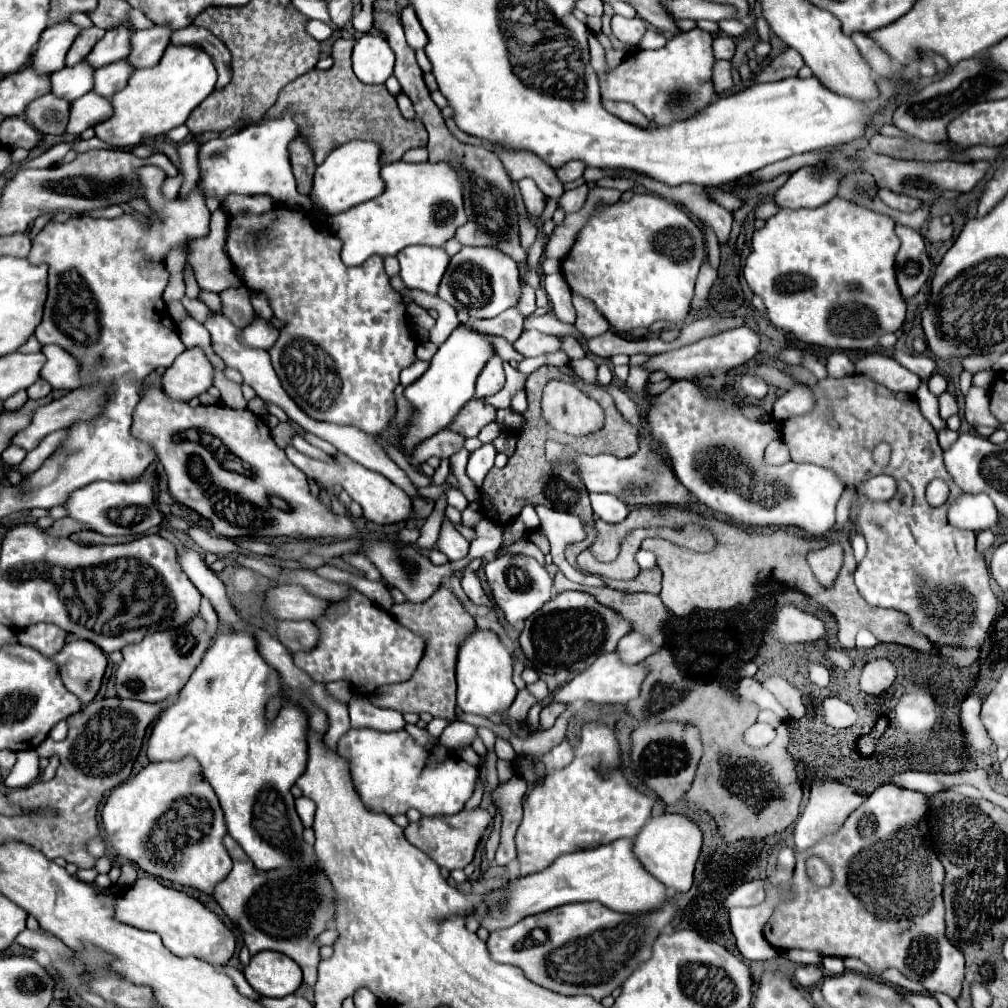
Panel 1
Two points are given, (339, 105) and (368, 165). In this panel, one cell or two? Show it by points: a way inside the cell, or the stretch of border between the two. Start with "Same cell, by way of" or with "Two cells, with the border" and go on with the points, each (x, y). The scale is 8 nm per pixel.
Two cells, with the border (317, 167), (323, 164), (324, 160), (336, 148), (354, 140), (377, 142), (381, 148), (382, 164)

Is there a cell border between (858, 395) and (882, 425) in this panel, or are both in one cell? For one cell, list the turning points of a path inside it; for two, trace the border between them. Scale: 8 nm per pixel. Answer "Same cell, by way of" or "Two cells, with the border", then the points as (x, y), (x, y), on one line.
Same cell, by way of (882, 417)

